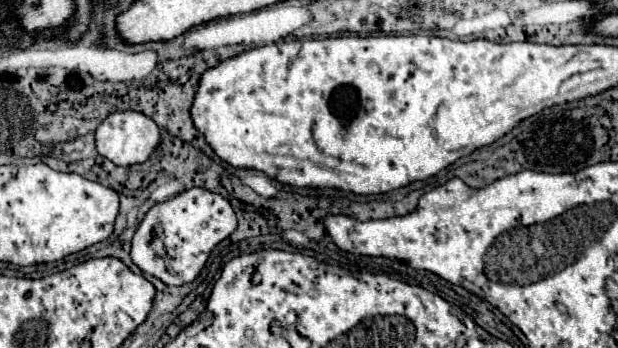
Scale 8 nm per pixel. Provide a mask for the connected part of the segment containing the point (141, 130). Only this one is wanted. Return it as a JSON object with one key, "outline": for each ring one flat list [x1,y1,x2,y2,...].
{"outline":[[116,111,110,113,110,117,106,117,102,121,102,125,98,125,96,129,96,149,102,157,110,159,116,165,136,165,136,163,144,163,150,153,156,149,160,141,160,129,158,125,146,117,144,113,138,111]]}

